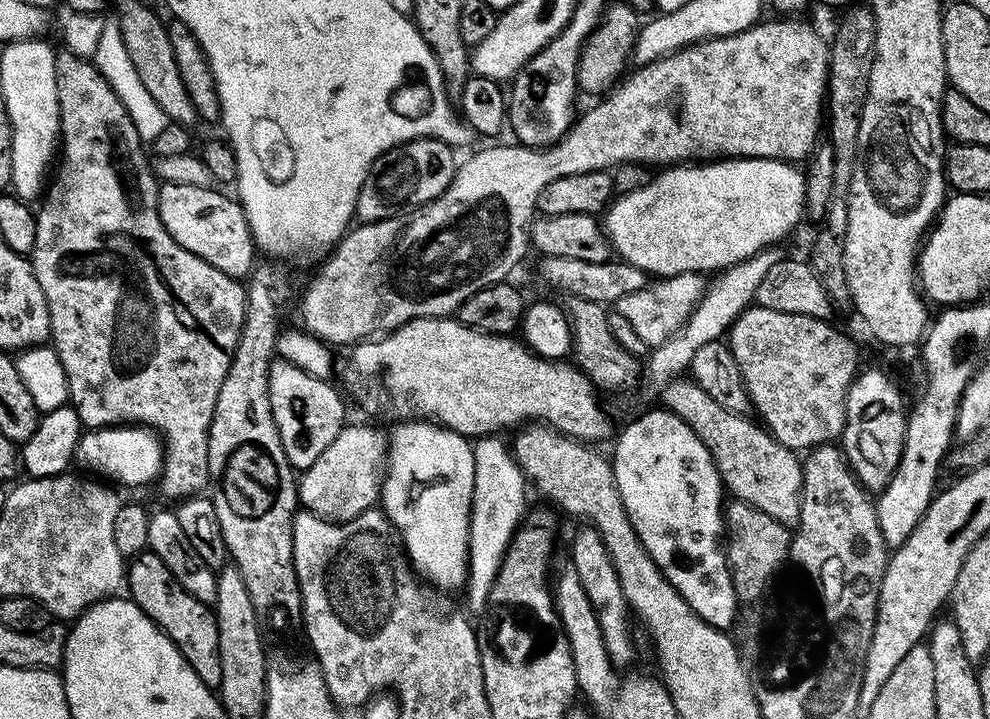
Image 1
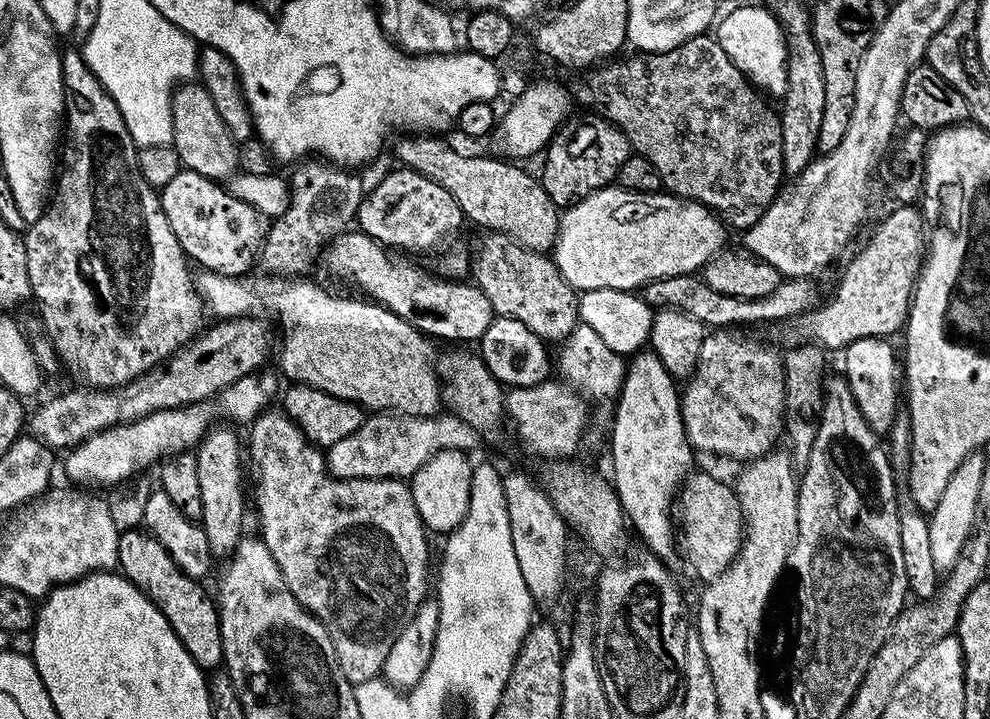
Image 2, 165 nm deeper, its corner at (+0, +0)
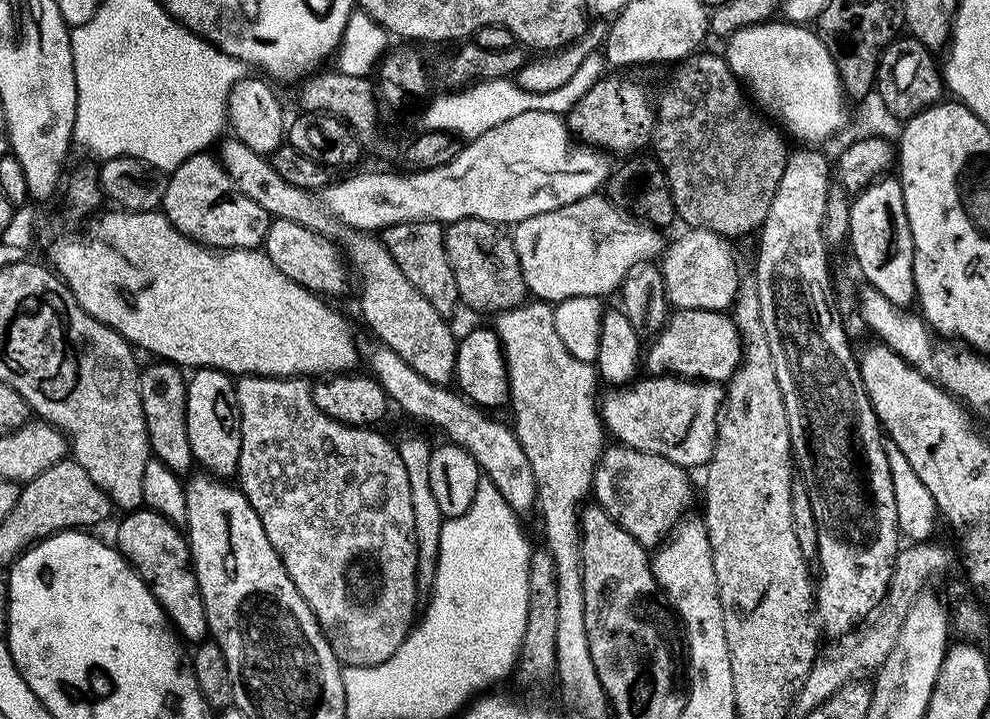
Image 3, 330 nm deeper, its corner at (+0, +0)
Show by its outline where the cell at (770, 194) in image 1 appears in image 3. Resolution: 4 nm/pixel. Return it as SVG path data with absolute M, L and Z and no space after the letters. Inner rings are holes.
M604 194L526 218L511 233L526 286L540 302L559 302L575 296L604 298L607 292L615 293L629 272L663 253L666 240L660 236L661 229L621 212Z

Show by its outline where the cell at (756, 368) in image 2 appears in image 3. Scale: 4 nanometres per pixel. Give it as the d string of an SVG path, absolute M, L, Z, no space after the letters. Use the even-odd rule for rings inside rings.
M648 376L627 386L612 386L598 400L598 411L607 435L617 445L646 454L658 454L679 468L707 465L716 448L716 421L725 389L716 382L685 380L679 376Z

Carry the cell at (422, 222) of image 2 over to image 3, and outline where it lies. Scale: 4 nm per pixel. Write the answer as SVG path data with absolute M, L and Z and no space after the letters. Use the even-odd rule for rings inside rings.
M423 220L417 224L395 224L379 233L379 240L398 264L398 269L418 294L422 294L434 306L438 314L451 317L455 308L461 307L458 282L454 282L454 270L448 264L444 245L445 225L434 220Z

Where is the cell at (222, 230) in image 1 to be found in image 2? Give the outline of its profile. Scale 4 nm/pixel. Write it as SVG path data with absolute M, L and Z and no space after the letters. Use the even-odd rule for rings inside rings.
M182 170L178 174L174 174L174 178L170 178L170 182L166 182L166 186L159 189L160 201L162 202L162 210L166 214L166 222L170 222L170 230L174 230L174 238L178 238L178 242L182 246L182 250L188 256L189 261L193 265L201 264L199 267L201 269L216 272L220 276L244 276L254 265L257 263L260 248L264 244L264 233L268 231L269 221L259 212L254 210L254 206L250 206L246 202L242 202L238 198L234 198L234 194L228 192L227 187L223 183L206 178L202 174L194 174L187 170Z

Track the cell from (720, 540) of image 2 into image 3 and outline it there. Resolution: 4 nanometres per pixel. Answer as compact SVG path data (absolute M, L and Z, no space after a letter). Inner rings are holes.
M608 446L600 455L596 473L592 475L591 495L594 500L596 496L598 507L606 510L606 514L610 514L610 518L630 534L630 538L652 550L667 537L677 520L691 509L688 507L692 504L692 484L688 476L685 469L658 454Z

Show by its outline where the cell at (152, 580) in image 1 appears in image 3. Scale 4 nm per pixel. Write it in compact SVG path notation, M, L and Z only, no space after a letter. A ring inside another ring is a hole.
M141 506L125 516L128 517L117 526L114 539L120 555L139 574L168 617L168 623L185 641L189 640L189 645L195 646L209 639L206 606L202 602L196 569L192 567L192 551L188 549L187 535L151 508Z

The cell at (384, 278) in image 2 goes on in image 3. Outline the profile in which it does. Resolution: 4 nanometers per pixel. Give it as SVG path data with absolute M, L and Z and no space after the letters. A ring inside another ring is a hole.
M273 219L268 225L262 250L270 258L270 262L274 262L274 266L278 266L278 270L282 270L286 278L290 278L290 282L298 282L298 286L315 292L321 298L340 296L348 288L350 268L341 246L330 237L307 229L298 222Z

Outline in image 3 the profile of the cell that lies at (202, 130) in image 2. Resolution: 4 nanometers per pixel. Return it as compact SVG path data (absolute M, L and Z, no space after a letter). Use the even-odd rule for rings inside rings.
M235 138L221 139L218 144L219 148L218 159L223 164L224 169L230 174L232 181L242 190L242 194L246 194L246 198L258 202L258 206L262 206L262 210L266 210L269 217L277 220L298 222L300 225L306 226L307 229L312 229L326 237L330 237L331 240L341 246L355 281L356 278L358 280L362 316L367 326L379 339L378 342L383 347L390 348L396 352L418 374L422 374L424 378L432 381L432 383L449 385L455 377L458 346L457 335L456 333L454 334L451 326L448 324L450 322L444 316L438 314L429 300L414 290L414 286L407 281L406 276L402 274L402 270L398 269L398 264L394 262L394 258L390 257L390 252L386 250L379 237L373 233L364 233L357 228L349 226L349 224L342 223L340 219L324 207L323 201L315 193L301 190L298 186L290 186L290 182L286 182L286 178L282 178L282 174L278 174L278 170L274 170L269 157L259 156L254 150L250 150L250 146L243 144L241 140Z

